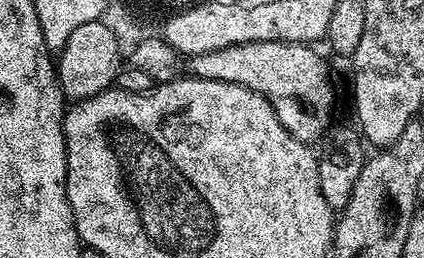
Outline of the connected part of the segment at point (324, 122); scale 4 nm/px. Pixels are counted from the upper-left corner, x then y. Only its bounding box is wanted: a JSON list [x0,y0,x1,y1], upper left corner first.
[193,42,334,144]

